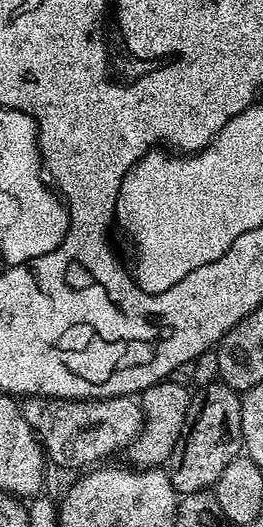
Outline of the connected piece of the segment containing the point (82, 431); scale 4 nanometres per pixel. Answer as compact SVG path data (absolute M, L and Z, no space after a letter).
M129 395L127 397L93 397L91 399L85 399L82 401L69 401L63 397L26 397L26 398L23 398L22 404L20 405L20 409L21 409L22 415L25 416L26 423L28 423L30 425L30 427L33 429L34 433L36 434L40 444L43 445L43 450L46 454L47 460L49 462L51 462L51 464L53 461L54 464L61 465L61 467L64 469L80 469L80 470L76 470L76 471L84 471L84 470L87 470L89 467L99 466L101 463L107 462L109 459L112 459L112 458L107 459L107 457L114 456L115 453L119 451L119 449L120 449L120 452L127 450L128 446L131 445L132 442L136 440L136 437L138 436L138 434L141 433L142 430L144 430L144 412L142 411L142 409L140 407L139 400L137 400L137 398L135 396L132 396L132 395Z

